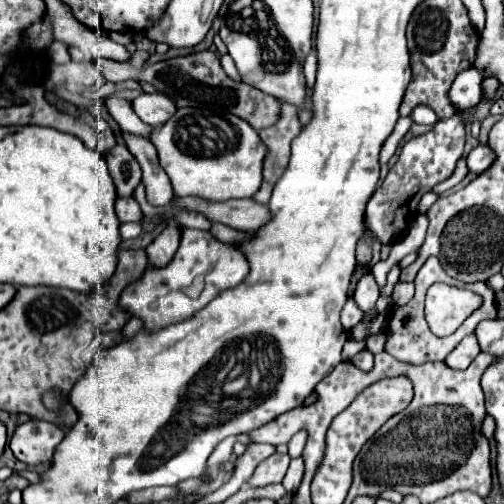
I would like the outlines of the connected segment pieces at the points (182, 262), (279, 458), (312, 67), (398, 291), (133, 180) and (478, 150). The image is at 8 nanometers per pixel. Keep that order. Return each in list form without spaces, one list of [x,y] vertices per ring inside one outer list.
[[[182,229],[180,247],[166,267],[148,265],[136,285],[128,285],[120,295],[120,309],[138,317],[146,331],[160,331],[168,325],[190,319],[196,311],[208,305],[220,291],[232,289],[248,277],[250,265],[244,253],[234,243],[216,239],[210,231]]]
[[[274,453],[272,457],[268,457],[266,461],[262,461],[254,475],[248,479],[250,487],[266,487],[266,485],[274,485],[274,483],[282,483],[286,469],[288,469],[290,457],[288,455],[280,455]]]
[[[312,51],[312,53],[306,57],[306,61],[304,61],[304,75],[306,75],[308,87],[312,89],[312,85],[314,85],[314,81],[316,81],[316,53],[314,53],[314,51]]]
[[[413,282],[409,283],[396,283],[394,293],[392,293],[392,301],[395,305],[405,305],[408,303],[415,293],[415,285]]]
[[[116,145],[116,149],[112,149],[106,155],[106,163],[108,163],[110,175],[114,179],[118,197],[132,195],[134,189],[138,187],[140,179],[142,179],[142,171],[140,171],[140,165],[138,165],[136,157],[128,151],[128,147],[126,145]]]
[[[486,145],[474,147],[474,149],[468,153],[468,157],[466,157],[468,169],[470,169],[472,173],[482,173],[482,171],[486,171],[486,169],[492,165],[492,161],[494,161],[494,151],[492,151],[490,147],[486,147]]]

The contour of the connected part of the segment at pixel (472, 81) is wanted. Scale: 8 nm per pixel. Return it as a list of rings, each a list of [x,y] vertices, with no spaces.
[[[470,67],[462,71],[460,77],[456,77],[456,81],[450,87],[450,99],[458,111],[472,109],[482,101],[482,89],[480,89],[482,79],[484,77],[476,71],[476,67]]]

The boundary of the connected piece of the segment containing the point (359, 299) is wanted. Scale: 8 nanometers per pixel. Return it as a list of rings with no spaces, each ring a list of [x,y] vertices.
[[[368,271],[368,273],[364,273],[364,277],[360,277],[360,281],[358,281],[358,285],[356,285],[356,297],[354,297],[354,299],[356,299],[356,303],[360,305],[360,309],[362,309],[364,313],[368,313],[368,311],[376,305],[378,297],[380,297],[378,283],[376,283],[376,279],[374,279],[374,273]]]

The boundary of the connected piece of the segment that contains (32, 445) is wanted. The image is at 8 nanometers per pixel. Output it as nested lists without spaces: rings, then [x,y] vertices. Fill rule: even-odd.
[[[30,419],[16,427],[10,439],[10,449],[18,461],[30,467],[48,465],[64,435],[64,429],[50,421]]]

